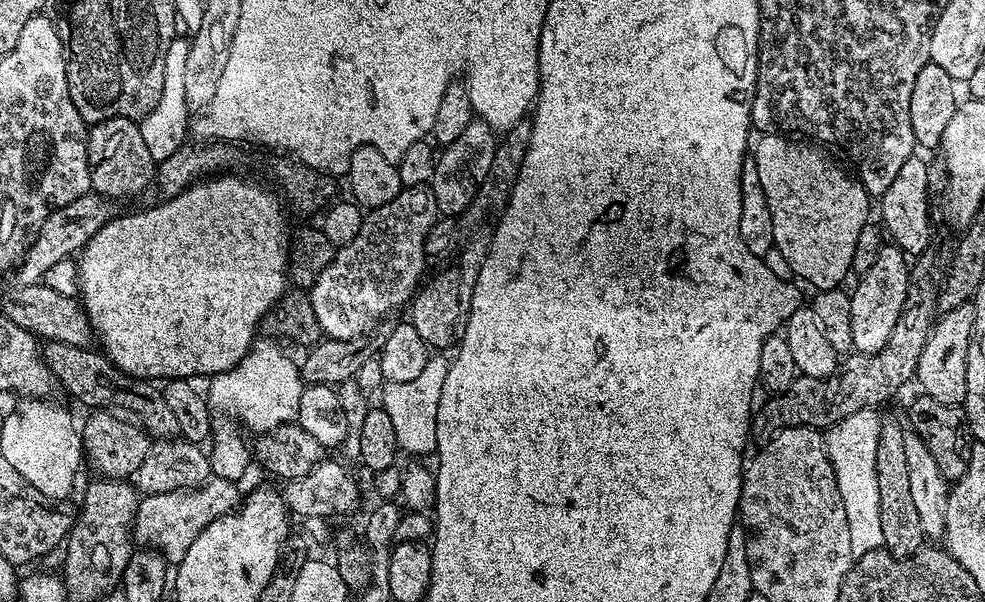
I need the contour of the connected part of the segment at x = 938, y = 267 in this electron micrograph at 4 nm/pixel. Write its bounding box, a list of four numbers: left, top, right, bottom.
[750,227,956,445]

